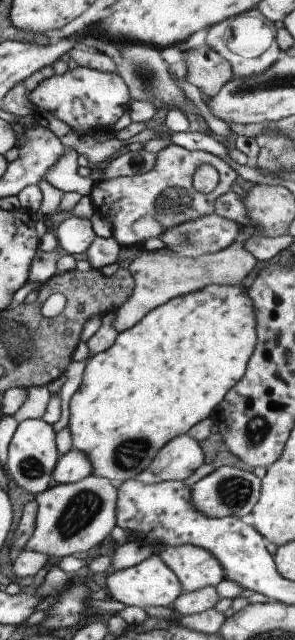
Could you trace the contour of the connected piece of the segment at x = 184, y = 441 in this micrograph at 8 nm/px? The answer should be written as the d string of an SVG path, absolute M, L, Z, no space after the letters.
M180 435L166 443L134 480L142 484L183 481L204 460L199 444L188 435Z

